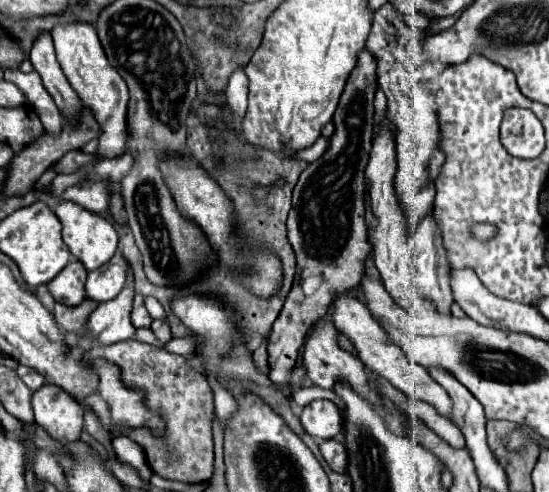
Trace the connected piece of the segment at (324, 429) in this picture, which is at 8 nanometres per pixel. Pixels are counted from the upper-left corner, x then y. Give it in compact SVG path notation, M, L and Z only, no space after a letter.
M312 400L302 408L300 422L316 440L328 440L342 434L342 412L330 400Z

